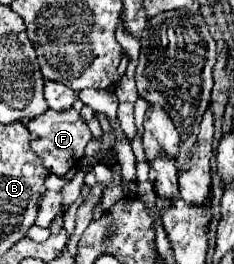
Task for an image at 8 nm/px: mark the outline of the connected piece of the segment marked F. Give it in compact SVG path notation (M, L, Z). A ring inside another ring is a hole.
M47 110L43 116L31 120L27 124L27 130L31 132L31 148L33 148L33 152L57 176L67 174L69 168L75 166L75 162L83 158L83 150L85 150L87 142L91 140L91 130L89 130L87 122L83 120L83 116L77 110L67 110L67 112Z

